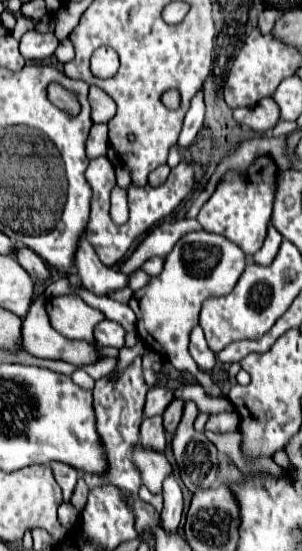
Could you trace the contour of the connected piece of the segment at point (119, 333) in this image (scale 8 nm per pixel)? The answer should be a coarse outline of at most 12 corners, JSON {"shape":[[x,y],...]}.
{"shape":[[102,320],[96,342],[122,348],[126,330],[114,320]]}

